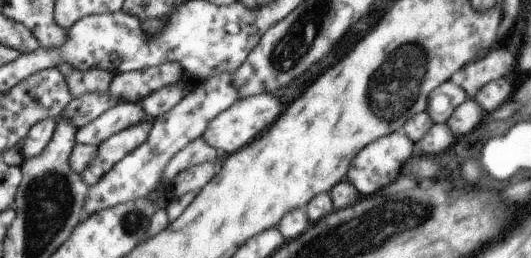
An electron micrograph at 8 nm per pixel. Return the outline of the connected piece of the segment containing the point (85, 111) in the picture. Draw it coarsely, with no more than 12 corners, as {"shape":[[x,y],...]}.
{"shape":[[109,91],[72,98],[61,113],[80,129],[118,103]]}

